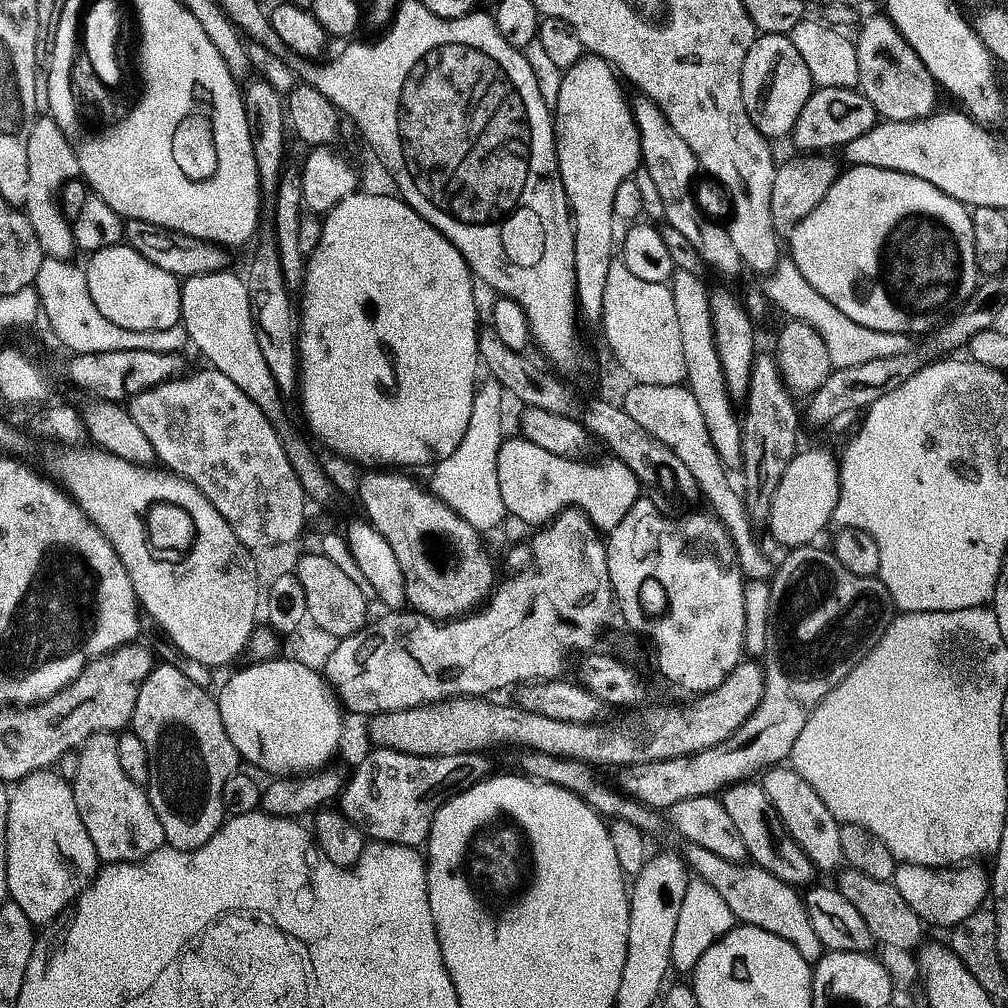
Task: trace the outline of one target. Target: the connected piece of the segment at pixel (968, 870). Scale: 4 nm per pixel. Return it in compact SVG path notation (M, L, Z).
M901 863L897 867L894 883L902 897L910 904L914 914L925 925L936 928L956 929L976 912L985 907L990 900L989 873L979 872L976 866L958 868L923 868L917 864Z

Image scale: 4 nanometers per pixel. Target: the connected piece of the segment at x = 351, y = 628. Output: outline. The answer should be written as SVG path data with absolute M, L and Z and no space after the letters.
M304 554L296 566L294 575L305 591L308 619L313 625L339 638L353 636L369 627L365 589L349 578L345 571L340 570L330 558L323 554L316 554L316 556Z

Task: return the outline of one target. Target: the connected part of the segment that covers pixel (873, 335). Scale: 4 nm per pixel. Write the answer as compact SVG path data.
M781 259L767 280L768 285L763 285L762 291L775 307L777 304L785 312L785 317L806 322L814 326L818 334L822 334L822 342L826 342L826 350L830 350L833 369L862 366L863 363L894 358L910 352L909 337L870 330L866 326L858 326L858 322L853 322L851 318L846 318L846 314L842 314L842 310L838 310L834 302L822 298L822 294L818 294L818 290L814 290L814 286L806 282L806 274L798 270L795 260Z

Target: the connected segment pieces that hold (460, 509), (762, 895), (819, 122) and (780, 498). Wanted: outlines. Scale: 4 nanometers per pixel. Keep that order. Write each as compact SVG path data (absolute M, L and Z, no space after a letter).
M495 382L481 383L476 393L476 401L474 402L474 414L470 422L470 430L462 446L448 459L441 460L435 465L432 476L431 491L436 497L456 512L462 518L466 518L466 522L470 522L470 526L474 526L481 534L489 534L504 519L509 519L508 508L506 502L503 501L502 486L499 482L499 456L500 449L506 441L504 434L504 398L506 399L506 391L503 386Z
M688 844L686 850L686 863L689 869L695 875L697 872L700 875L697 877L703 883L710 885L721 895L741 925L766 930L766 934L774 934L790 942L790 946L794 946L794 950L798 950L798 954L802 954L802 958L810 962L815 962L824 955L826 949L814 930L814 922L810 922L808 905L805 899L799 896L801 893L795 887L780 881L766 869L757 866L744 868L748 866L743 863L732 864L726 858L697 844Z
M816 88L794 126L790 143L800 154L828 154L831 148L843 150L850 142L870 134L877 123L874 106L863 92L855 88Z
M824 450L801 451L787 467L772 496L768 528L773 538L788 548L809 547L822 530L831 525L839 501L839 463Z

